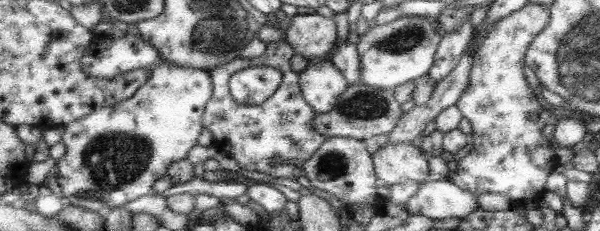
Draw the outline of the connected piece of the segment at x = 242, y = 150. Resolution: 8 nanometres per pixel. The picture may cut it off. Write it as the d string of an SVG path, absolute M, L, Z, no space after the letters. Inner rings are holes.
M287 41L272 42L267 44L266 52L257 58L236 58L210 71L214 83L213 95L206 105L203 126L212 133L214 143L220 150L234 158L246 170L256 170L276 178L296 179L303 175L302 168L296 164L310 160L329 139L313 127L317 112L304 98L300 87L300 73L290 68L290 60L294 54L293 46ZM260 66L280 70L283 75L282 85L261 105L236 103L228 86L230 76L242 69ZM276 156L284 159L284 162L280 165L274 164Z

